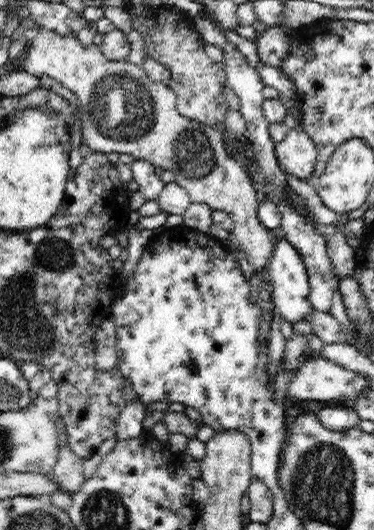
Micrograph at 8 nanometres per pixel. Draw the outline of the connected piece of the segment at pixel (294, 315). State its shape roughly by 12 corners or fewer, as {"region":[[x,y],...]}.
{"region":[[277,240],[267,263],[281,318],[295,325],[315,309],[305,264]]}

